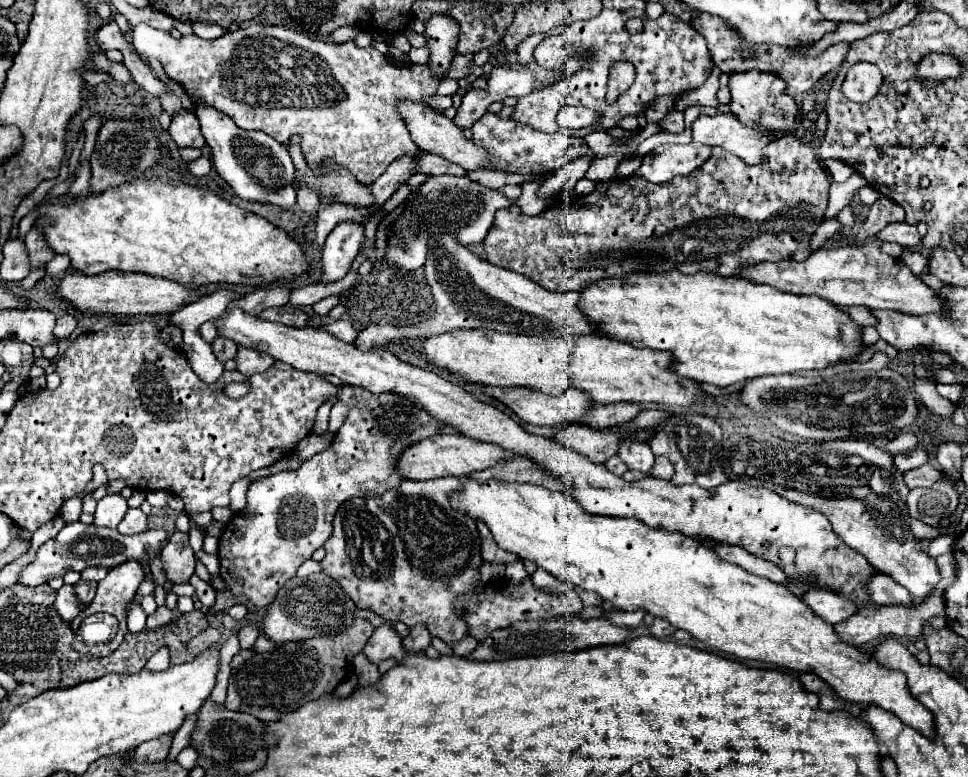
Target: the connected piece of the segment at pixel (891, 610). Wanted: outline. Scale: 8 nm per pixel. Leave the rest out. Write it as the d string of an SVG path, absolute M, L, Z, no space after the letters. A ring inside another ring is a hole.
M932 591L920 603L920 607L914 607L914 609L908 609L908 607L874 607L874 605L862 607L848 621L836 623L834 629L842 641L860 647L860 645L866 645L866 643L882 639L882 637L918 637L918 635L922 635L924 621L928 621L932 617L944 617L944 593L942 591Z

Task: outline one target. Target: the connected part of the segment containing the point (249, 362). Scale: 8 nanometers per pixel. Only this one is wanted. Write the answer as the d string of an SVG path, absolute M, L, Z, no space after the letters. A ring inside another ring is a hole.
M238 347L236 363L238 363L238 369L244 375L266 371L270 365L274 365L274 361L276 359L270 357L270 355L266 355L266 353L258 353L258 351L252 351L252 349L246 349L246 347Z

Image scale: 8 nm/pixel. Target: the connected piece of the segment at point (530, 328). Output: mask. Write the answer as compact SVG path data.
M442 235L440 243L428 253L424 263L426 281L436 295L436 319L422 321L420 325L392 327L392 333L386 329L366 327L354 341L360 351L374 349L398 339L422 339L428 335L438 335L442 331L452 331L458 327L464 329L494 329L500 333L526 333L526 335L544 335L544 337L562 337L562 335L584 335L592 333L588 321L578 313L576 301L578 291L570 293L552 293L544 287L532 283L524 275L500 269L488 261L478 259L466 247L462 247L454 237Z

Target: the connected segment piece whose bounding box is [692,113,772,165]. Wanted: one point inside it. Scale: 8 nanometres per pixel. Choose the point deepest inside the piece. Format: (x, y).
(747, 143)

